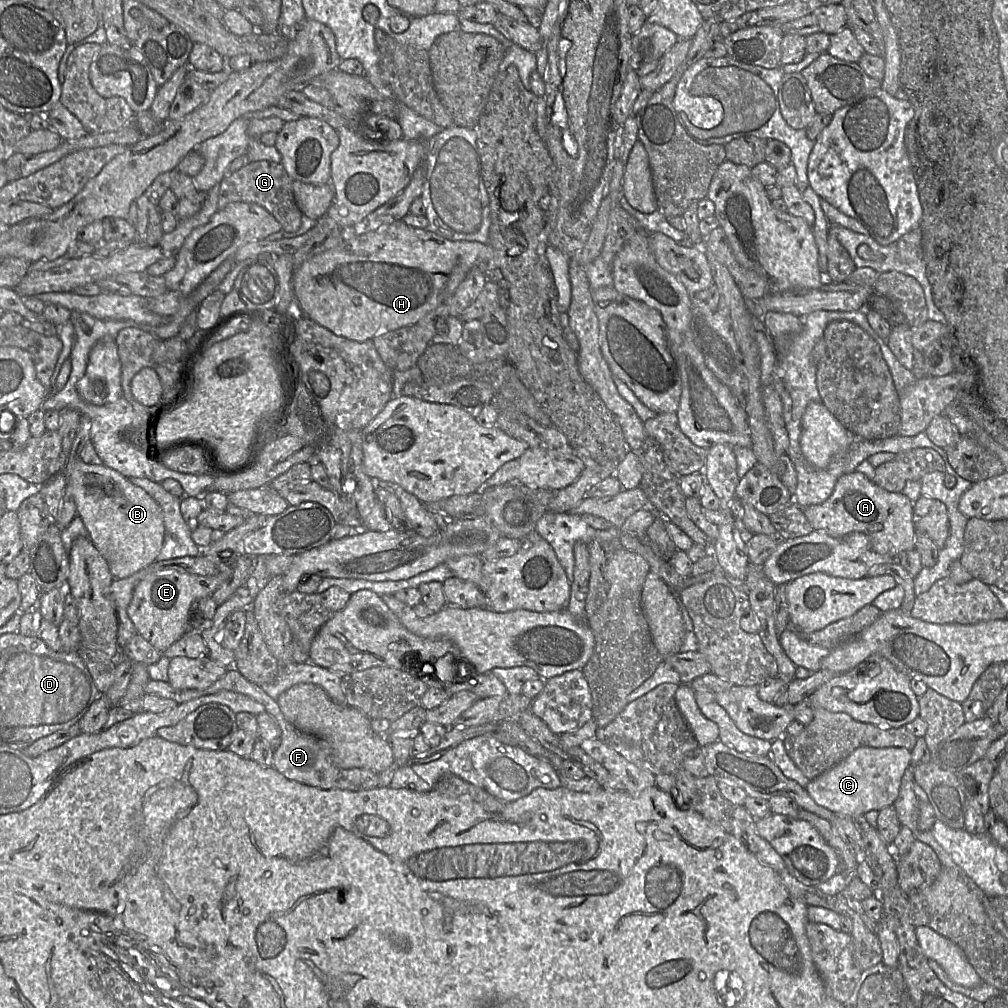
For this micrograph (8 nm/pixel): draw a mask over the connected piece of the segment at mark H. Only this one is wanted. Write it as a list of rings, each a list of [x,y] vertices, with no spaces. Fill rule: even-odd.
[[[396,221],[343,241],[294,271],[294,309],[339,337],[364,342],[412,326],[449,298],[476,266],[493,256],[488,243],[451,241]]]

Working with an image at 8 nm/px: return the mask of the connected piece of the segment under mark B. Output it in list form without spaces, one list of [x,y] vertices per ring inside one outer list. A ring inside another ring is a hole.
[[[70,454],[68,456],[68,461],[64,467],[64,471],[61,472],[64,472],[67,477],[67,484],[69,484],[72,494],[74,496],[75,504],[77,507],[77,514],[78,516],[81,517],[88,531],[89,539],[92,541],[92,543],[94,544],[98,552],[101,554],[101,556],[106,560],[109,571],[114,579],[126,578],[140,571],[141,569],[149,566],[154,561],[156,561],[156,558],[159,555],[161,548],[163,546],[165,527],[164,527],[162,511],[159,505],[146,491],[132,484],[128,478],[124,477],[116,470],[108,468],[104,464],[101,465],[85,464],[80,458],[70,459]]]

